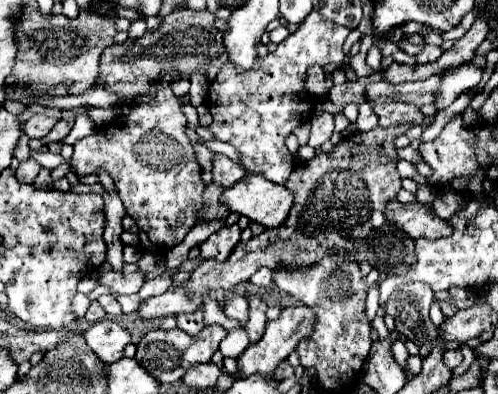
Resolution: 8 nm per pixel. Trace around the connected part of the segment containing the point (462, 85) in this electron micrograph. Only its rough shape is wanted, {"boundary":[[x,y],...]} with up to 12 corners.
{"boundary":[[467,62],[437,74],[437,108],[447,108],[461,92],[475,88],[481,68]]}

